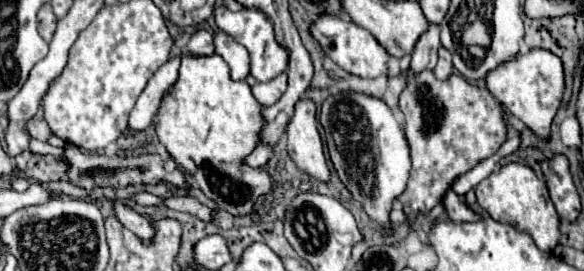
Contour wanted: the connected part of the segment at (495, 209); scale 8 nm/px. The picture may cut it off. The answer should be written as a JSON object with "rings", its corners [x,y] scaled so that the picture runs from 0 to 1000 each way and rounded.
{"rings":[[[873,601],[866,616],[858,616],[856,631],[844,635],[825,675],[818,675],[812,705],[818,756],[832,771],[842,808],[880,830],[887,852],[904,860],[914,882],[914,897],[932,926],[945,926],[955,904],[959,882],[955,786],[942,742],[935,675],[921,661],[904,609]]]}

